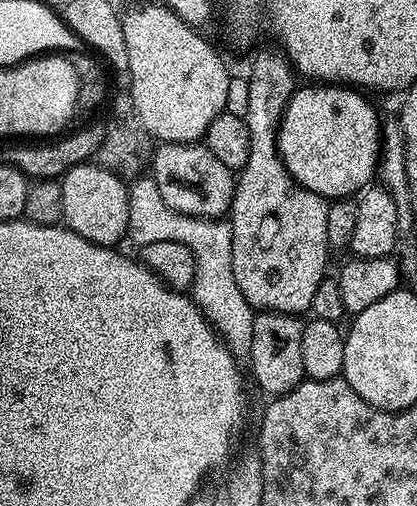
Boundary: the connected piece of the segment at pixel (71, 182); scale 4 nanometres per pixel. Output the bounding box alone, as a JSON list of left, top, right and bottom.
[60,164,130,247]

